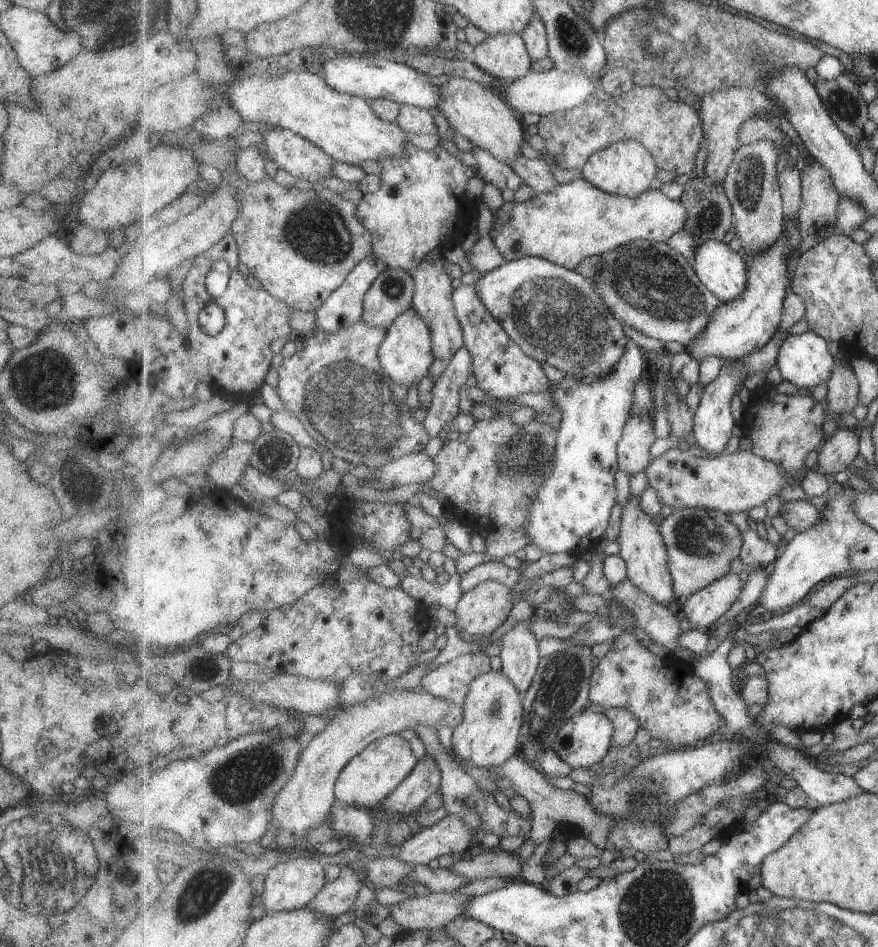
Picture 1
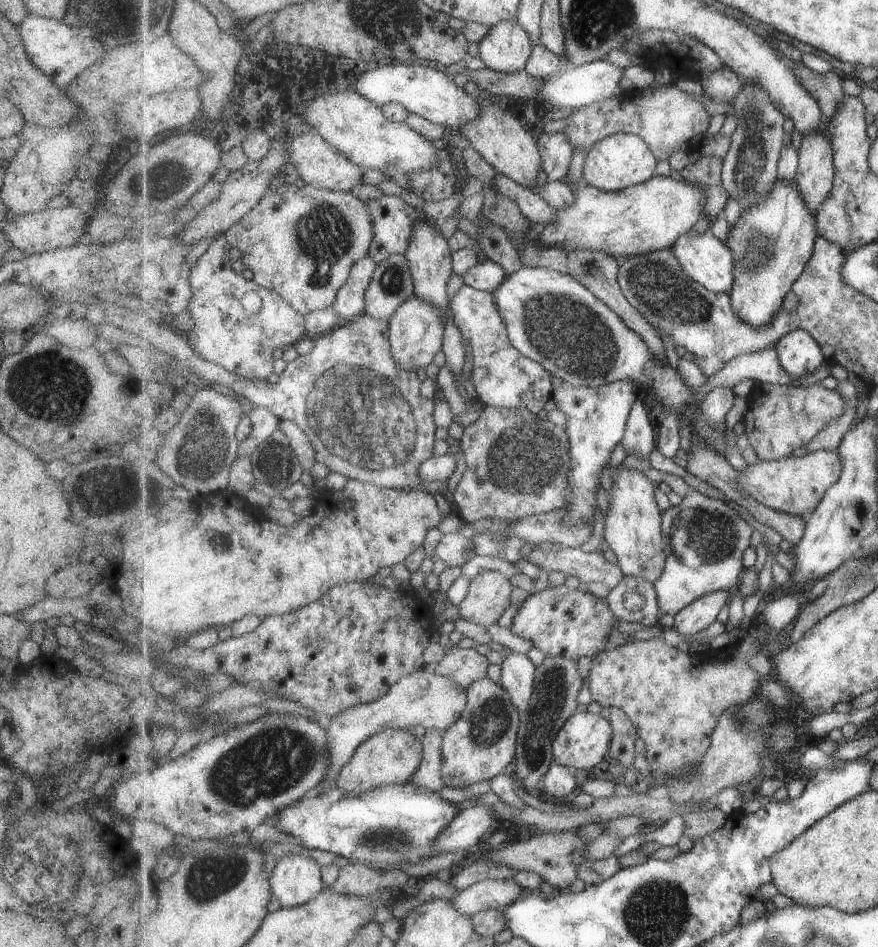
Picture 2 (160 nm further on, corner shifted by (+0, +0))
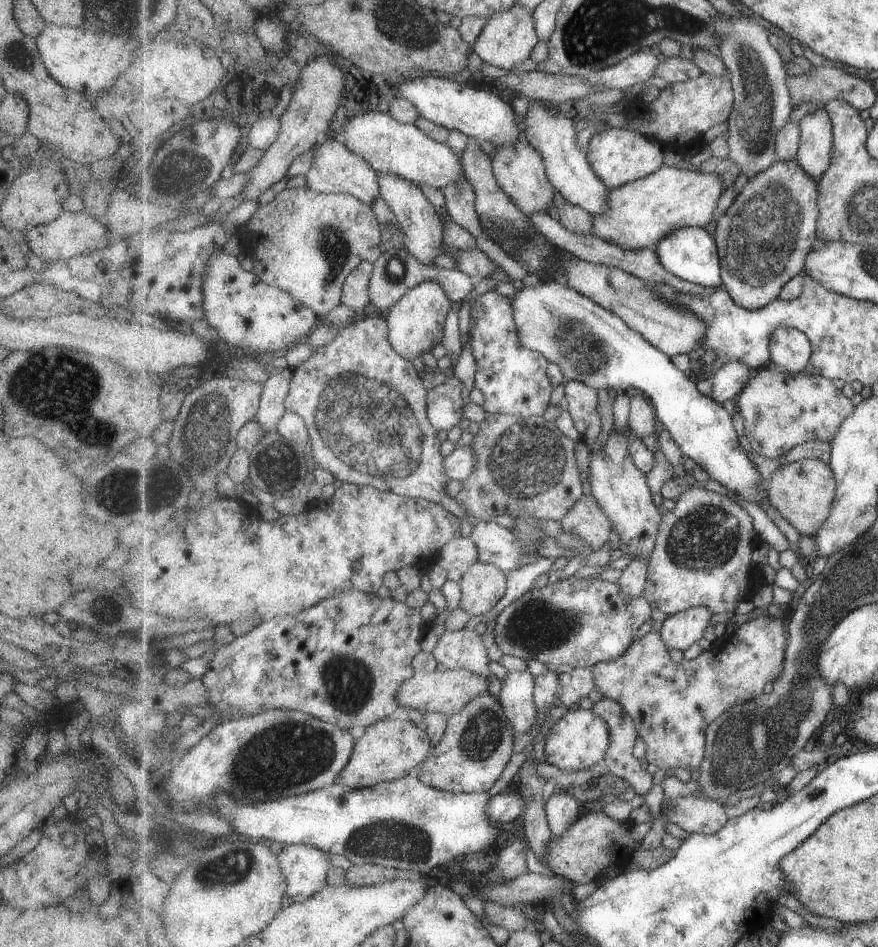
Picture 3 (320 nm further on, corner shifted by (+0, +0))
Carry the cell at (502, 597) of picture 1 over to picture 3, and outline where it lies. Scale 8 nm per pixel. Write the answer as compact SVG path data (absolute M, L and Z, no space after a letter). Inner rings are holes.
M478 561L461 576L461 608L471 615L481 616L497 606L497 602L506 595L509 586L509 574L491 563Z

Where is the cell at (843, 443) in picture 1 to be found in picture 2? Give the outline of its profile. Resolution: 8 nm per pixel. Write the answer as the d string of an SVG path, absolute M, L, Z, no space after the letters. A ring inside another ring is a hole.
M819 449L799 457L785 457L778 461L763 461L747 466L744 474L740 474L742 491L765 506L796 517L803 517L806 522L818 508L819 503L826 496L827 490L841 478L843 463L835 451Z

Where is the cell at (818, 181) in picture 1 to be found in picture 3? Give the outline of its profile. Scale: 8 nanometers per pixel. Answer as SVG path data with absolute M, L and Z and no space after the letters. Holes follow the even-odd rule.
M825 107L806 114L800 121L801 140L798 150L798 163L818 182L829 168L832 159L834 124Z

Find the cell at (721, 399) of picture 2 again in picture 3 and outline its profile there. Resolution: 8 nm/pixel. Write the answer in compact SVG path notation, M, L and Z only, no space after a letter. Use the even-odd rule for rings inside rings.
M742 360L729 361L713 375L714 391L712 397L720 403L737 400L751 378L751 367Z

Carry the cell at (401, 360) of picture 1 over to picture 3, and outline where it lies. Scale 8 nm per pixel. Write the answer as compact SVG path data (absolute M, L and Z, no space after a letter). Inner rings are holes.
M435 279L423 281L419 286L411 289L399 302L395 303L387 312L390 327L390 341L400 356L409 359L431 352L441 342L445 334L445 320L451 312L449 295L443 285Z

